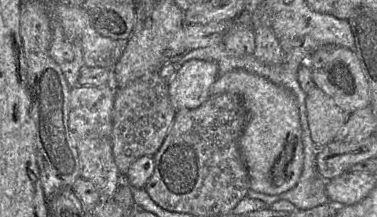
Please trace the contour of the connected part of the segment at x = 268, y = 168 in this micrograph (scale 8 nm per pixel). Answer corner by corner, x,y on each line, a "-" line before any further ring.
237,69
220,74
211,86
211,96
223,93
239,95
247,109
248,118
239,138
239,149
248,171
250,190
268,195
279,195
291,190
299,181
304,163
304,147
299,108
292,92
274,84
265,77

